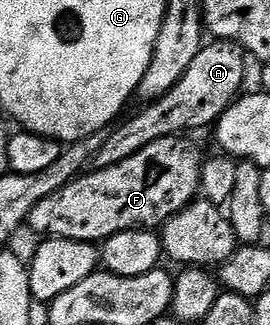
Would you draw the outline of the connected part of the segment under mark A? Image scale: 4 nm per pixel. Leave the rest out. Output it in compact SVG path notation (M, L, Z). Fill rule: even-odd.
M212 40L201 45L198 56L194 56L190 68L186 68L182 80L178 80L178 84L174 84L170 92L149 101L145 110L138 111L133 118L125 117L107 131L106 144L102 144L102 148L98 148L93 156L91 169L101 170L122 164L122 160L130 160L130 156L154 144L154 140L184 136L189 133L187 130L200 130L203 126L215 127L216 121L232 107L245 89L244 58L246 59L245 51L235 42Z

